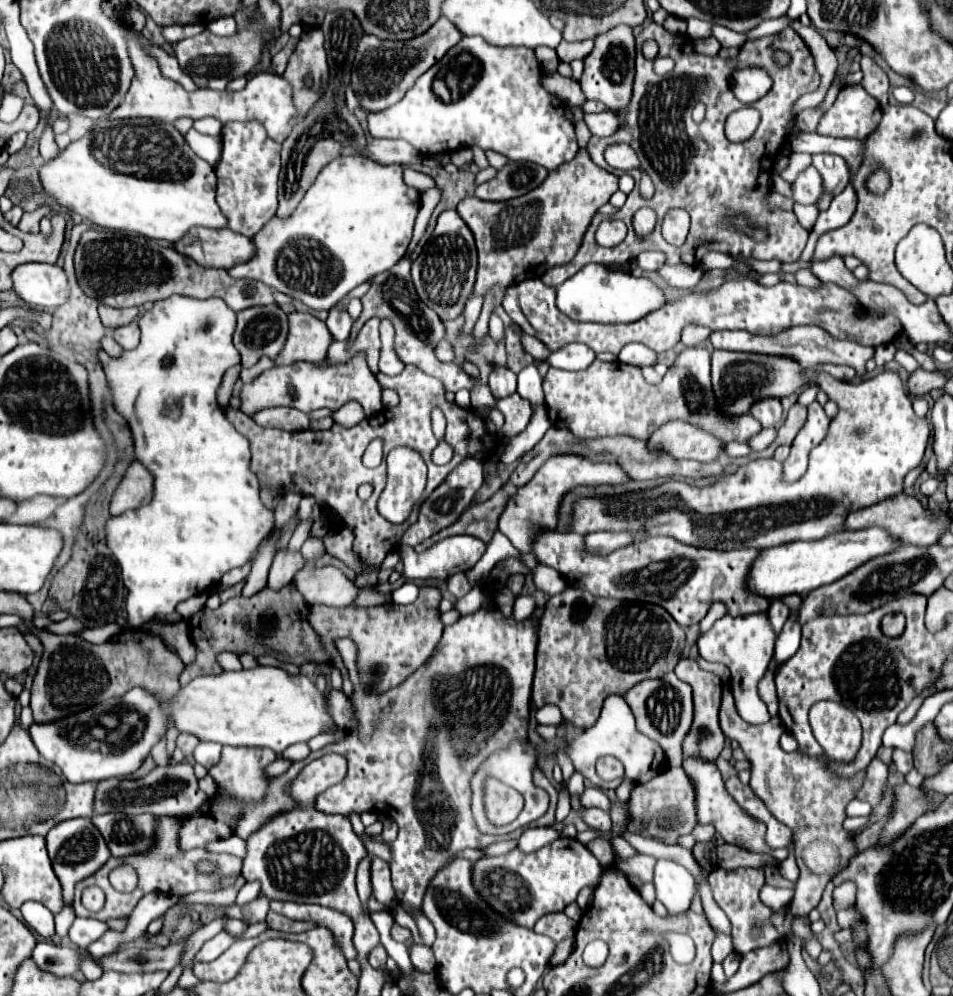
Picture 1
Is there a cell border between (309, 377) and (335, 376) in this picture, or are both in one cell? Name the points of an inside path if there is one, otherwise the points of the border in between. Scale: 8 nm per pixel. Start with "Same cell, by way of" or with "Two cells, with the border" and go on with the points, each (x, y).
Same cell, by way of (322, 378)

